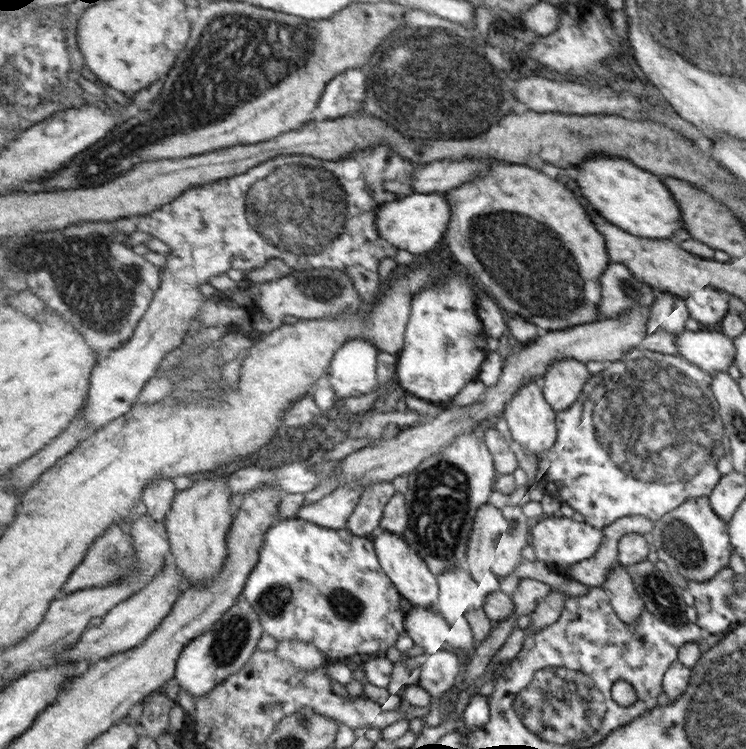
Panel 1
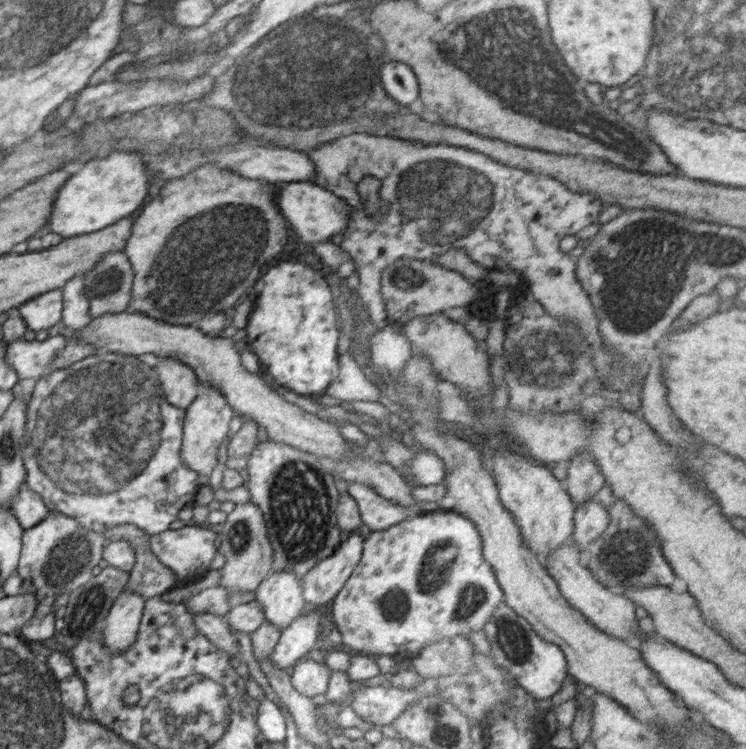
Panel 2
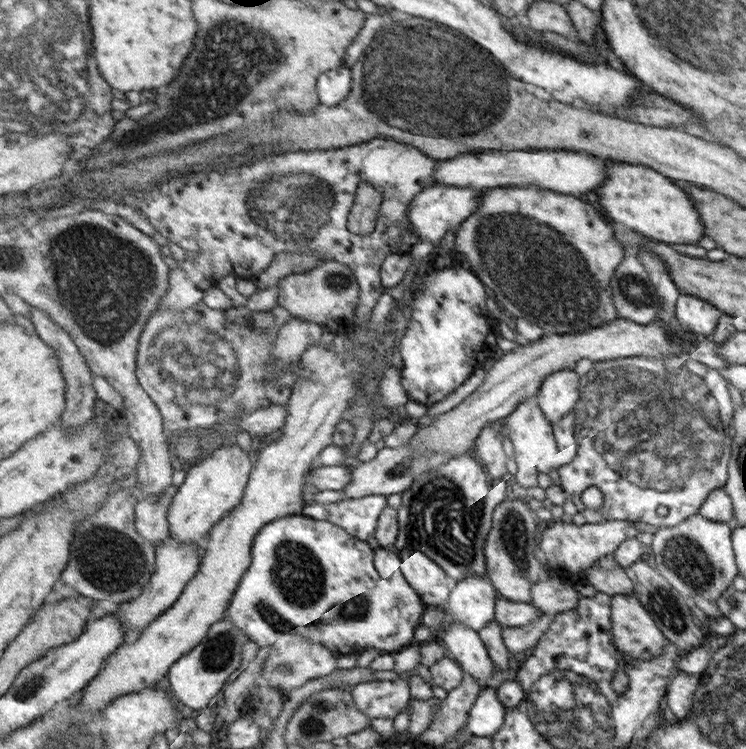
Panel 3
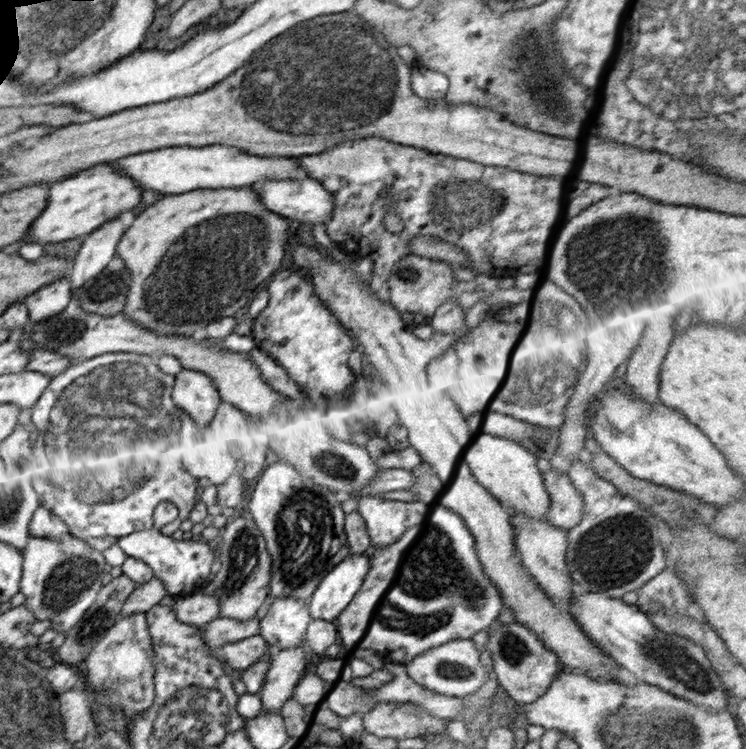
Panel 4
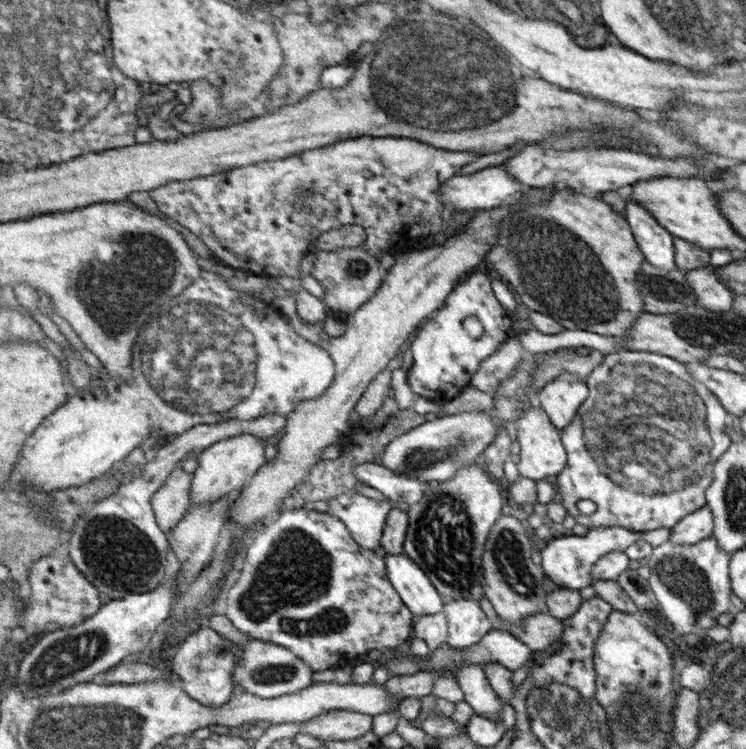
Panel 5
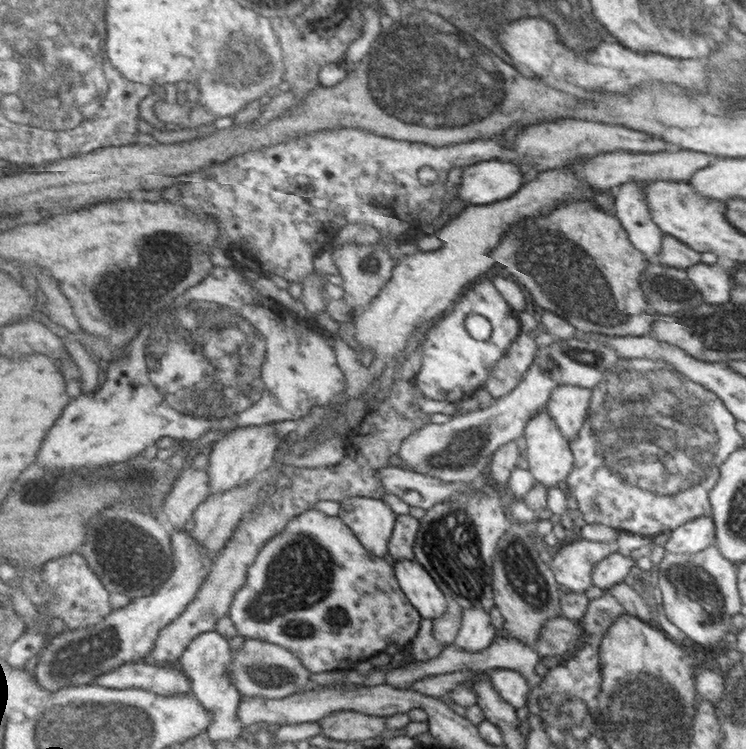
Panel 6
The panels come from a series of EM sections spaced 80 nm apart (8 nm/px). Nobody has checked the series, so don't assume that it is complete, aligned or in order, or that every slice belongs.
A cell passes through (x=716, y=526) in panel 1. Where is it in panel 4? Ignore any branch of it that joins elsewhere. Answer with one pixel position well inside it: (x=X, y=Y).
(x=61, y=578)

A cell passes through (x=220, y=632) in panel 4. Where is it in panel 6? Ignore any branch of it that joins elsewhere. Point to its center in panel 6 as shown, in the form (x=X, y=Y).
(x=559, y=635)

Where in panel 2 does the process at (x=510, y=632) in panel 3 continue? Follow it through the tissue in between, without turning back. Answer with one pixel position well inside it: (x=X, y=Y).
(x=216, y=629)

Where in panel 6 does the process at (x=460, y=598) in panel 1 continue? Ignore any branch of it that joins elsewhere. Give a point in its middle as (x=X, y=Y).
(x=477, y=632)

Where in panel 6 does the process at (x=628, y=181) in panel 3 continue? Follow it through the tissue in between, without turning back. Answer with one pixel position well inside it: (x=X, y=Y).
(x=678, y=210)

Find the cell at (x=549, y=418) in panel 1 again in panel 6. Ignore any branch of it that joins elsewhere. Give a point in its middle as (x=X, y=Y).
(x=549, y=460)

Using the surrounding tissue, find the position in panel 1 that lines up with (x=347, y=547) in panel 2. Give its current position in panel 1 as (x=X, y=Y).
(x=392, y=554)

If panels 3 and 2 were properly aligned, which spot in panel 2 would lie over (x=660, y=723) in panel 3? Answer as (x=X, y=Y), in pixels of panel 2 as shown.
(x=93, y=729)

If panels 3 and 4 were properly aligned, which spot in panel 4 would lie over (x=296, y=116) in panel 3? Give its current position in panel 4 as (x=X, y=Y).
(x=464, y=116)

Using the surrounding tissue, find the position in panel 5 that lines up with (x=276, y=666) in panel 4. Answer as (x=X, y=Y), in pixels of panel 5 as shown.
(x=474, y=660)

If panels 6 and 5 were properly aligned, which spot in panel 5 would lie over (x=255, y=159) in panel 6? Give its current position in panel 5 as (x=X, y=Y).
(x=262, y=161)

